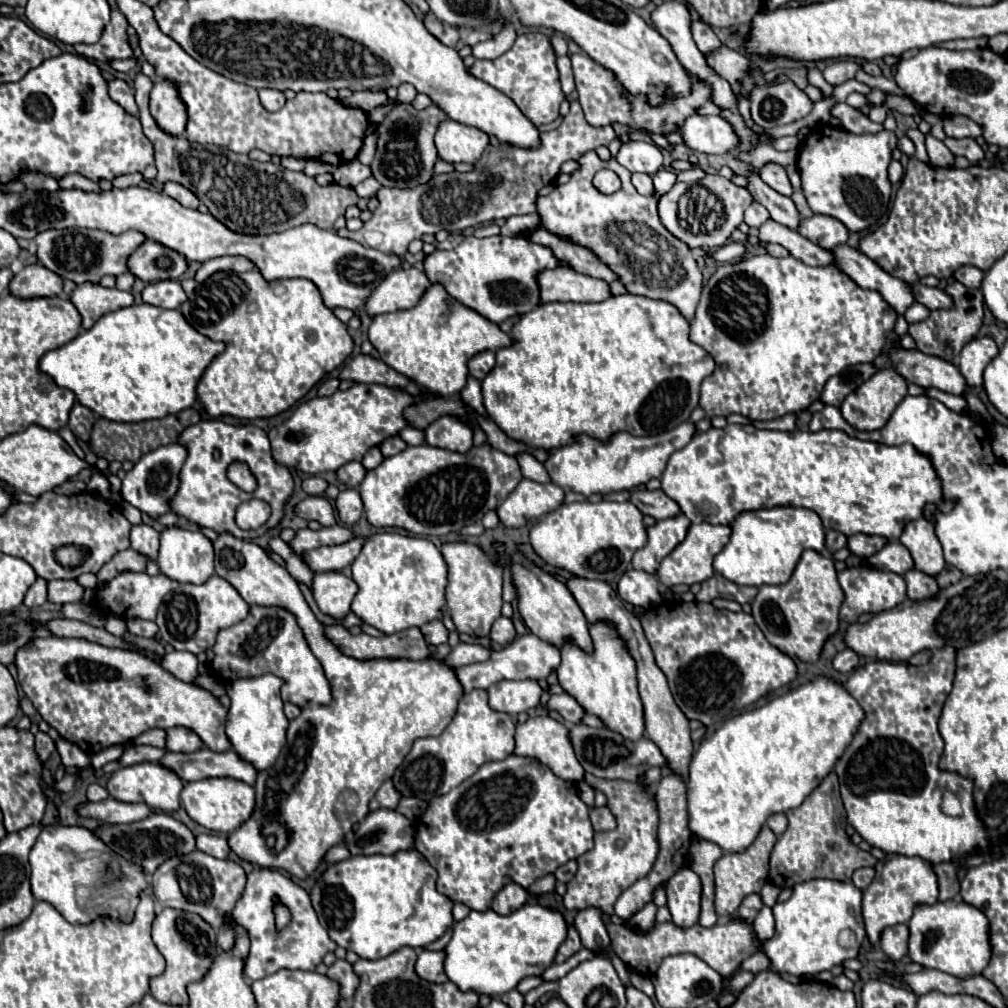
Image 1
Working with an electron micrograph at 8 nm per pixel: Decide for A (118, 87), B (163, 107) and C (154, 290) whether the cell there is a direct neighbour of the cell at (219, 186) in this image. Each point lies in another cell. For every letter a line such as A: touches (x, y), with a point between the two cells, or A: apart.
A: touches (135, 101)
B: touches (155, 118)
C: apart

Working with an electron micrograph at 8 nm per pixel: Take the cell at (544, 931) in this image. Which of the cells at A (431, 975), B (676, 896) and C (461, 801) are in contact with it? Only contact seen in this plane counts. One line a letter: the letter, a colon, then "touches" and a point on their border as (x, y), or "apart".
A: touches (443, 965)
B: apart
C: touches (480, 911)

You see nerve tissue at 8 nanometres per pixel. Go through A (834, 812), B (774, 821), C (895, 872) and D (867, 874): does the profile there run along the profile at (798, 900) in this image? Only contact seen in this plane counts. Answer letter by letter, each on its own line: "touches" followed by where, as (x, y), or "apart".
A: touches (821, 877)
B: apart
C: touches (862, 914)
D: touches (855, 886)

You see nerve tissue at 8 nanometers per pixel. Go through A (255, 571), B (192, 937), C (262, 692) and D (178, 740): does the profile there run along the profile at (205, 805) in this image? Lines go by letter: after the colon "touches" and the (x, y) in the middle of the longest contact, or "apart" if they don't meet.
A: touches (249, 816)
B: apart
C: apart
D: apart

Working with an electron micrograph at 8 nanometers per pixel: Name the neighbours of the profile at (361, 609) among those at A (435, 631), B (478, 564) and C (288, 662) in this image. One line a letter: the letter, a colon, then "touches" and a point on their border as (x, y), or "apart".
A: touches (430, 621)
B: touches (447, 576)
C: apart

